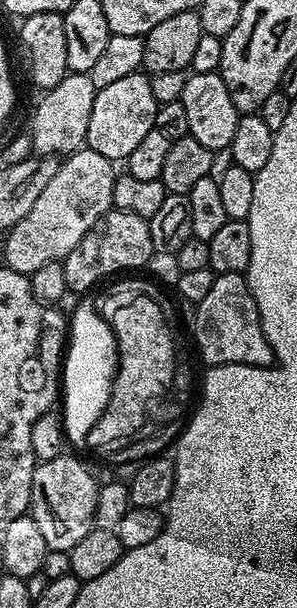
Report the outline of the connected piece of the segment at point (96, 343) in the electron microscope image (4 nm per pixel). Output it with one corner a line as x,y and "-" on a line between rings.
79,302
75,311
69,314
69,337
65,347
61,379
61,417
64,431
75,448
82,447
87,441
93,424
103,414
111,395
111,385
115,379
115,368
119,365
119,349
115,347
115,333
111,331
111,323
103,318
87,302

